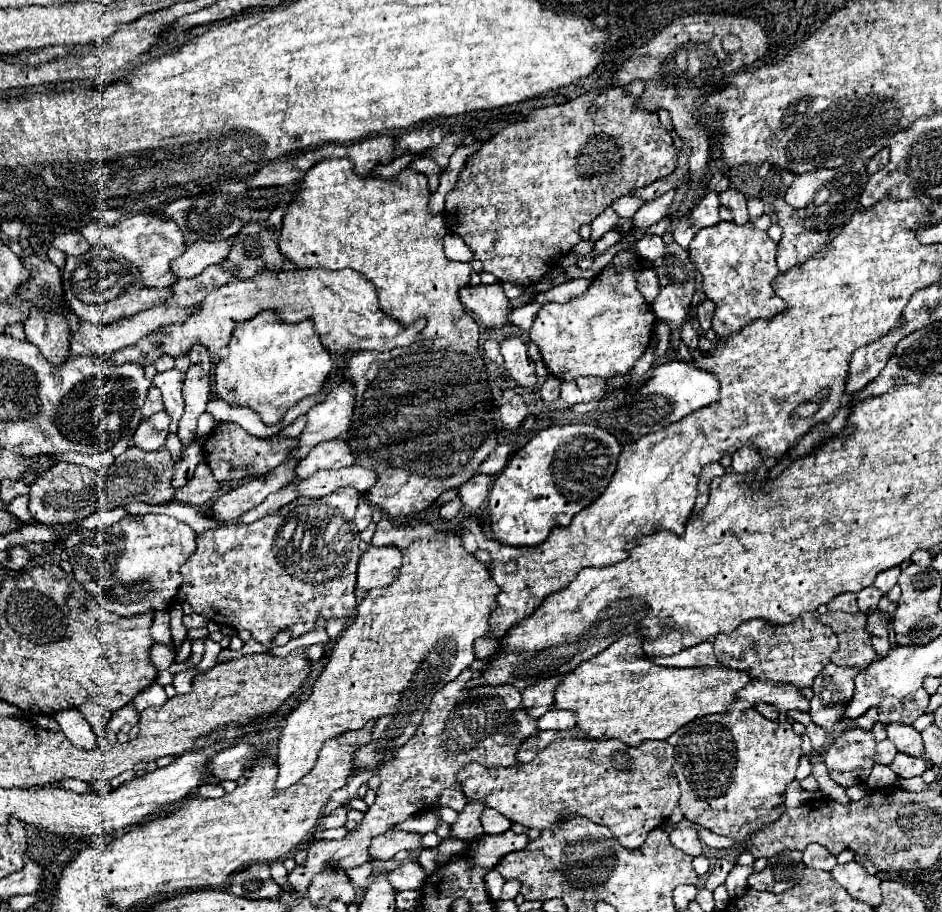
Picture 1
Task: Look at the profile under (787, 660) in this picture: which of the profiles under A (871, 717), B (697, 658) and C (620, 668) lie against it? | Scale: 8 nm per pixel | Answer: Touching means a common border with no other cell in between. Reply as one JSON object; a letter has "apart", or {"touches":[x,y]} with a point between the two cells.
{"A":"apart","B":{"touches":[715,655]},"C":{"touches":[737,669]}}

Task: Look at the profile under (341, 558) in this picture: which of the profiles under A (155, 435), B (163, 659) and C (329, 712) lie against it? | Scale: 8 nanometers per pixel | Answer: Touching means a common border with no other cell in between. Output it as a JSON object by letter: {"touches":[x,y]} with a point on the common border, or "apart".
{"A":"apart","B":"apart","C":{"touches":[355,608]}}

